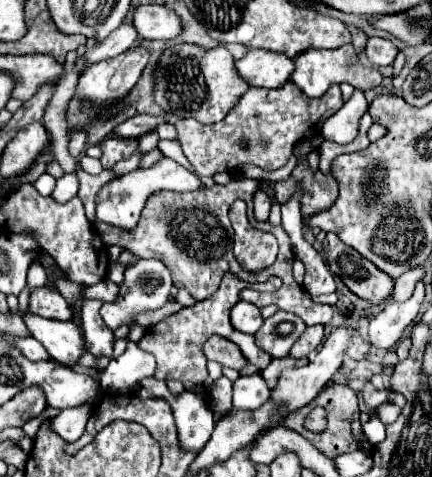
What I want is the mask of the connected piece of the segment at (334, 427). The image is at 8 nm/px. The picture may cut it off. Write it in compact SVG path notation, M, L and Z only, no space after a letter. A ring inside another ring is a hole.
M333 381L333 383L329 383L329 385L313 399L311 405L307 405L307 407L291 413L289 419L285 419L285 423L287 423L289 429L293 429L293 431L297 431L299 435L303 435L303 437L305 437L307 441L311 441L321 453L325 453L327 457L333 459L333 457L337 457L337 455L341 455L341 453L349 453L349 451L355 449L355 439L353 439L353 435L351 435L351 417L353 417L353 413L355 413L357 409L359 409L359 407L357 407L357 395L355 395L355 391L353 391L349 385L345 385L345 383L335 383L335 381ZM313 407L325 407L325 409L327 409L327 429L325 429L323 433L311 433L311 431L307 431L307 429L303 427L303 421L305 421L307 413L309 413Z

